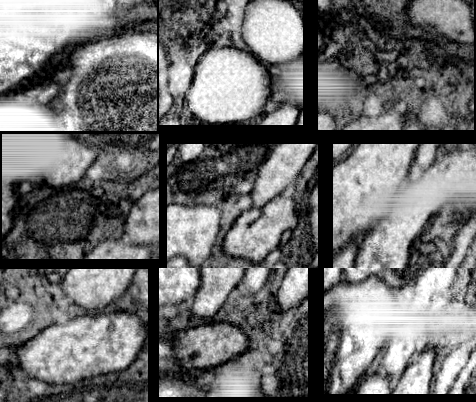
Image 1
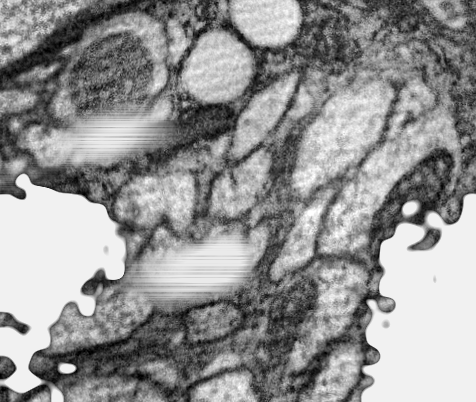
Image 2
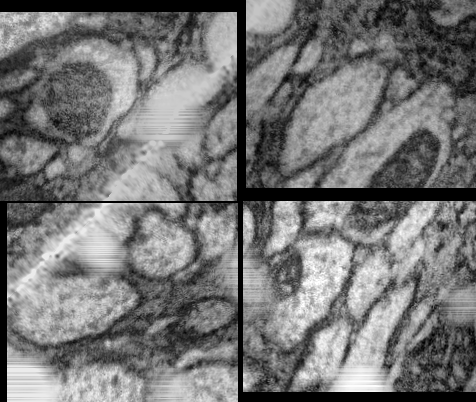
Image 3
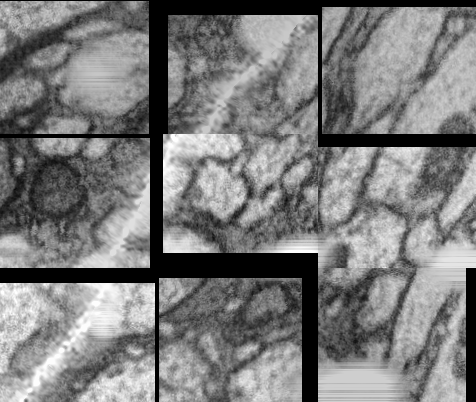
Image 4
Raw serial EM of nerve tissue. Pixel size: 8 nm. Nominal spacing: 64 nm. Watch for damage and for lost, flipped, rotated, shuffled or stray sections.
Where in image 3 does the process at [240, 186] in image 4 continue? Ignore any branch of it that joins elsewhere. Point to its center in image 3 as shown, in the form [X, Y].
[165, 248]

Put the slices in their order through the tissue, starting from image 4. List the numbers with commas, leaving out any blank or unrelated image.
4, 3, 2, 1

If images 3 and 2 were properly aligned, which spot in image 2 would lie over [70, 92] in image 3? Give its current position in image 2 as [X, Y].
[104, 75]

